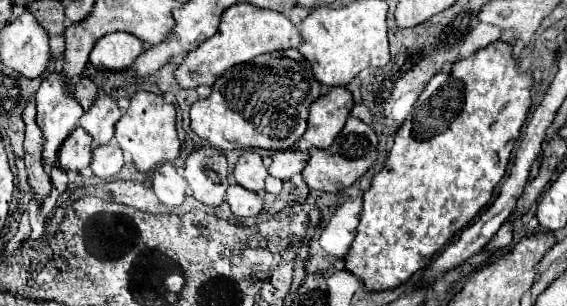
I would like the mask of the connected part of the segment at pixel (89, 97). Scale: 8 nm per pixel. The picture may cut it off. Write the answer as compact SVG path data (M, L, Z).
M80 77L78 83L76 83L76 87L74 87L74 97L76 97L78 103L84 107L84 111L88 111L88 109L92 107L96 95L98 95L98 89L96 89L96 85L92 83L92 79Z

